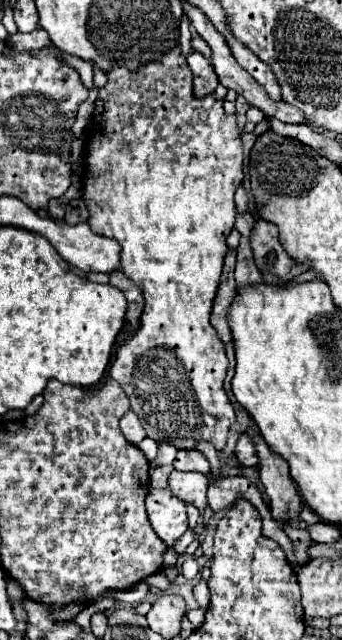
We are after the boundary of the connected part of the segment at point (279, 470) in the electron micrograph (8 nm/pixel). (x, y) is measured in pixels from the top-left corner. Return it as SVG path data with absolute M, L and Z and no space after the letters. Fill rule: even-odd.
M250 425L246 433L252 437L258 459L260 459L260 481L270 497L272 517L296 517L300 515L300 497L294 487L294 481L288 471L288 463L282 461L278 453L274 453L266 441L262 439L258 425Z

